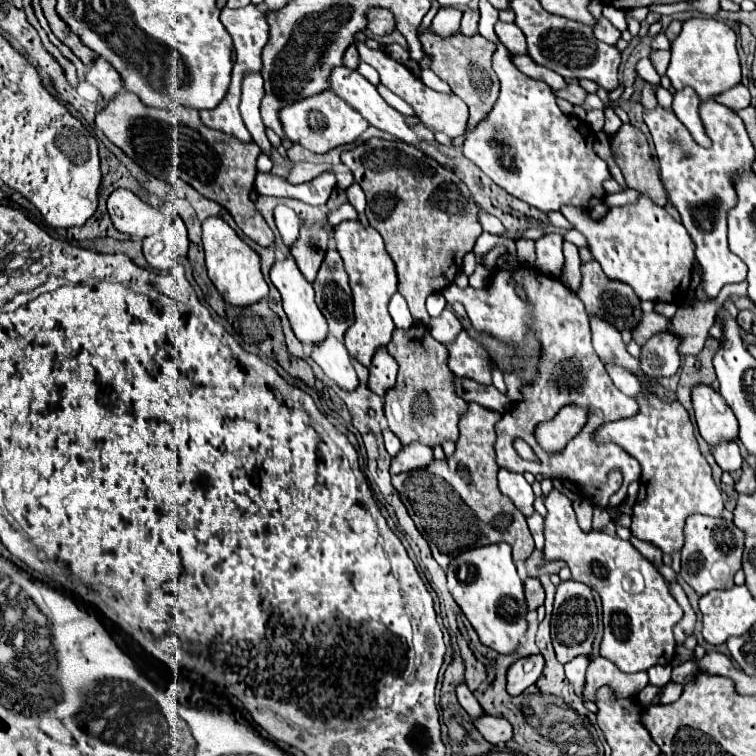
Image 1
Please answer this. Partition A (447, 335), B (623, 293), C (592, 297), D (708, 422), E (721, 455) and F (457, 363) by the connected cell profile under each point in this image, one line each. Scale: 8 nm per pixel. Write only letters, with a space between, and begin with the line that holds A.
A
B C
D
E
F

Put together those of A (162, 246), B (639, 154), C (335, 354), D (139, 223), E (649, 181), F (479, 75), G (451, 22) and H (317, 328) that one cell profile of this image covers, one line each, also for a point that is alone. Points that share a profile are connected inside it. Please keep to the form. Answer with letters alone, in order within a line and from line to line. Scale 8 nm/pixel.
A
B E
C
D
F
G
H

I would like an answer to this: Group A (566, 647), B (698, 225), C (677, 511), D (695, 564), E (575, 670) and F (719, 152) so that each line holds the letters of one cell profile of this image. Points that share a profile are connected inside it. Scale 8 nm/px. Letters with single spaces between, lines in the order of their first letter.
A
B F
C
D
E

